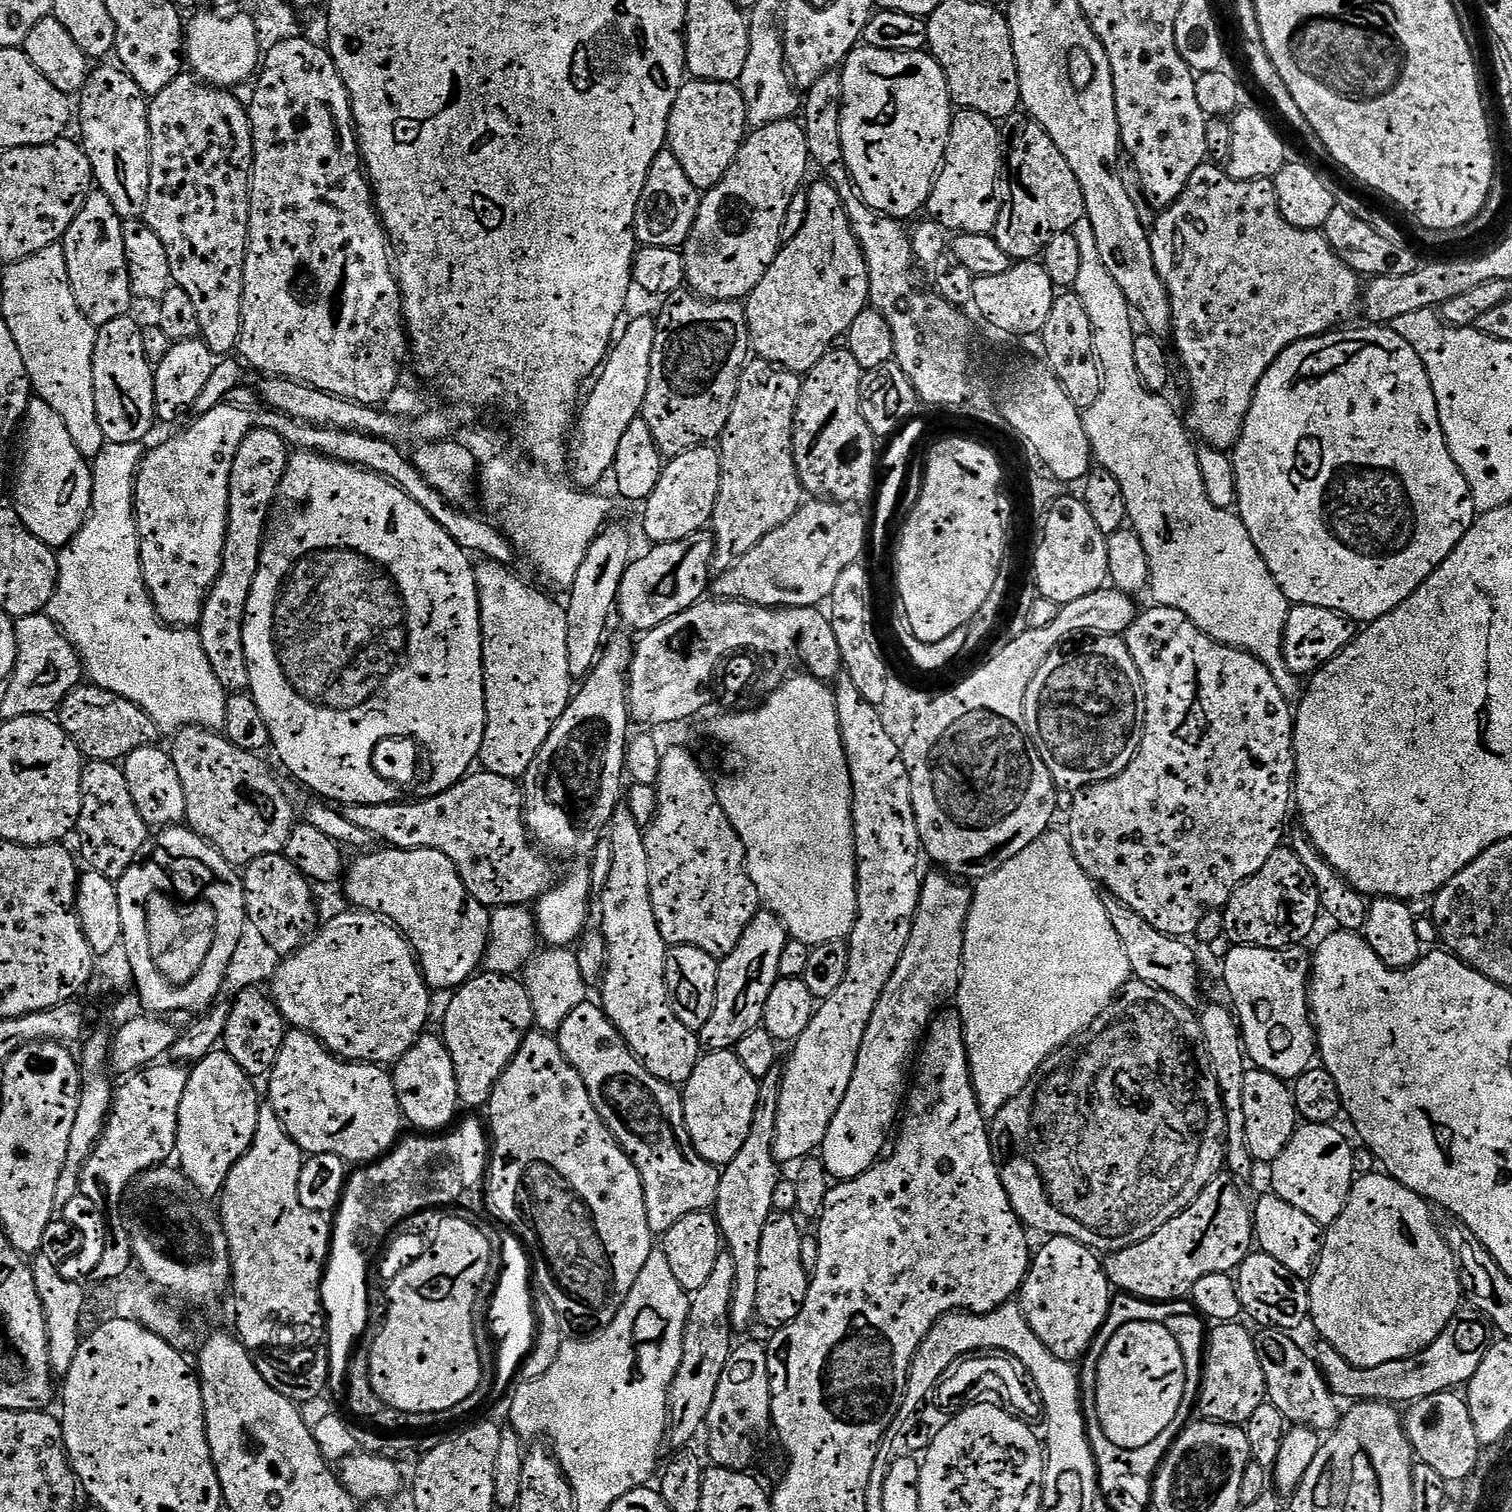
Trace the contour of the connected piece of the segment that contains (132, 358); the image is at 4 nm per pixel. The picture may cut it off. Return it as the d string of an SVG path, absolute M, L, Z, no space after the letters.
M131 315L114 318L114 322L99 325L94 346L94 406L98 406L98 422L105 441L110 444L140 444L148 436L152 424L157 423L154 406L153 361L148 361L148 348L144 336Z

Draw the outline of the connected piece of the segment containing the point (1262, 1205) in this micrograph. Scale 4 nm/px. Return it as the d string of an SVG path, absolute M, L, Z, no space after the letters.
M1267 1194L1254 1204L1254 1240L1259 1251L1270 1254L1270 1258L1282 1262L1290 1274L1300 1277L1307 1282L1311 1280L1320 1251L1324 1245L1325 1229L1310 1214L1302 1214L1290 1206L1290 1202L1282 1202L1275 1194Z

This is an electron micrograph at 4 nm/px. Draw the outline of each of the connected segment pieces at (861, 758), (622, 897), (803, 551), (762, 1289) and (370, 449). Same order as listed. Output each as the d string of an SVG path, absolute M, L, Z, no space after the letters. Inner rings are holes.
M847 674L841 675L835 681L834 691L840 733L848 755L852 779L858 914L852 933L846 941L850 954L850 966L846 966L846 978L842 978L842 986L838 986L834 994L830 994L819 1003L810 1025L794 1042L794 1050L781 1073L774 1150L776 1160L782 1164L784 1162L794 1164L807 1159L825 1140L830 1122L833 1121L849 1089L854 1066L857 1065L858 1050L861 1049L862 1038L865 1037L866 1026L874 1014L874 1008L878 1006L878 998L882 998L882 990L886 990L886 982L890 982L902 958L902 950L906 950L906 942L910 942L910 930L914 926L922 883L922 871L920 872L922 845L918 834L918 822L914 818L910 774L901 745L896 744L894 738L890 738L890 734L886 734L886 726L882 726L878 710L870 706L870 702L866 702L866 697L858 691L858 686L854 686L854 682Z
M626 806L616 809L610 825L610 839L613 844L613 862L610 876L606 881L604 891L599 893L598 904L604 911L602 931L608 944L606 971L603 973L604 1000L602 1007L608 1015L608 1020L622 1034L622 1038L631 1048L633 1054L640 1059L654 1074L654 1078L665 1080L673 1086L682 1086L694 1074L694 1066L702 1055L700 1037L693 1029L687 1028L674 1014L668 998L666 986L666 958L669 945L664 943L658 930L658 922L654 918L654 906L650 902L650 862L646 854L644 841L645 829L634 822L634 814Z
M827 498L810 500L801 503L785 524L744 550L748 552L742 553L732 568L715 577L714 592L716 588L719 599L744 600L763 608L815 608L831 597L842 570L861 559L870 528L851 507Z
M772 1211L770 1218L766 1218L766 1226L762 1230L761 1268L758 1269L758 1306L756 1314L758 1320L772 1328L782 1328L789 1324L802 1310L808 1293L810 1273L802 1266L802 1238L805 1233L800 1229L801 1221L793 1213Z
M225 402L214 406L214 410L199 413L185 432L170 437L157 448L149 447L136 472L134 499L142 574L156 614L165 624L177 628L199 625L206 598L222 570L232 463L242 442L255 428L277 432L293 449L318 452L321 456L357 464L368 472L377 472L410 494L410 498L414 498L414 502L418 502L418 506L422 506L422 510L426 510L426 514L430 514L465 552L481 552L481 557L499 564L509 563L510 541L499 527L493 526L483 515L456 512L457 505L438 494L438 490L422 478L411 459L396 449L393 441L363 432L344 432L341 428L317 428L271 410L255 416L250 409L232 403Z

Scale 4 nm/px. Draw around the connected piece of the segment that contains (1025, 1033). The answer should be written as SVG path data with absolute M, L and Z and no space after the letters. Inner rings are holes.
M1056 831L1044 832L1037 840L1030 842L1026 850L1014 854L1014 858L994 870L994 874L975 881L974 884L972 909L968 911L968 925L964 928L964 972L960 975L960 988L954 997L954 1007L960 1011L964 1023L964 1044L968 1048L968 1067L972 1070L972 1084L976 1087L977 1098L980 1099L980 1109L986 1114L999 1112L1002 1106L1006 1106L1006 1102L1010 1102L1010 1098L1014 1098L1026 1086L1031 1085L1032 1075L1042 1066L1042 1062L1046 1062L1046 1058L1053 1056L1062 1045L1086 1031L1095 1020L1099 1020L1106 1006L1120 995L1120 989L1133 975L1123 942L1118 938L1107 916L1104 896L1082 870L1082 866L1078 866L1067 835L1063 831Z

